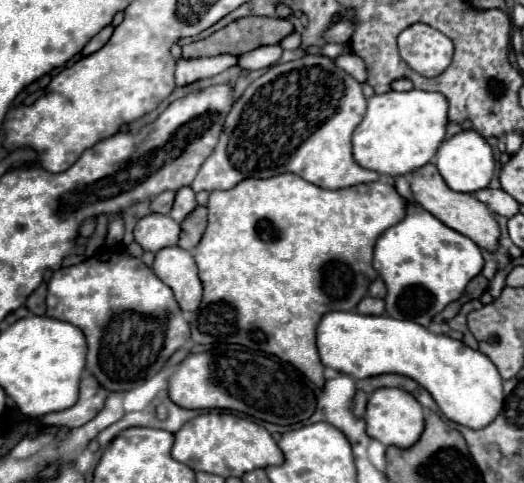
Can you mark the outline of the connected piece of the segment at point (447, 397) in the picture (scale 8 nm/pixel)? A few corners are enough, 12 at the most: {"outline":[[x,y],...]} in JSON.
{"outline":[[332,311],[316,343],[352,379],[410,377],[450,421],[504,405],[486,355],[414,321]]}

